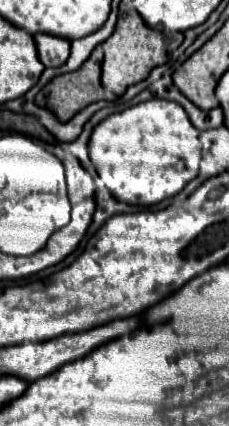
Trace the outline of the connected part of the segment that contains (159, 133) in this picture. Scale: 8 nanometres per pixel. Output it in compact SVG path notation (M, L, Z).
M147 100L141 102L129 110L123 110L119 114L111 114L103 122L99 122L91 134L89 142L89 156L95 164L95 170L99 178L105 182L105 186L111 190L111 194L127 204L157 204L165 198L171 198L179 194L187 182L191 182L199 174L201 164L201 142L199 142L199 130L191 124L187 112L181 104L173 100Z

